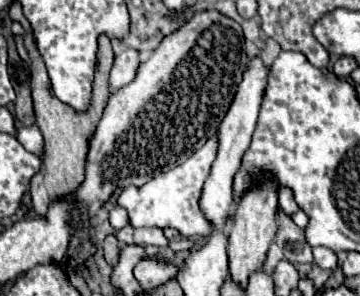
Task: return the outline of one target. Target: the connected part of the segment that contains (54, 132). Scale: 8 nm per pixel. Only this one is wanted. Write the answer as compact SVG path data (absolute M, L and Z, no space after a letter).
M105 34L99 36L99 50L97 50L97 64L95 64L95 82L93 82L93 96L89 110L77 112L69 104L63 104L51 88L47 78L45 64L41 62L41 68L31 68L31 76L39 80L31 80L31 90L33 90L33 106L35 106L35 122L43 132L43 156L41 156L41 168L39 172L31 178L31 200L33 208L37 214L45 214L47 206L51 200L69 194L83 182L83 170L85 170L85 158L87 158L87 142L95 130L95 122L101 118L103 108L109 98L109 70L113 62L113 48L111 42Z

